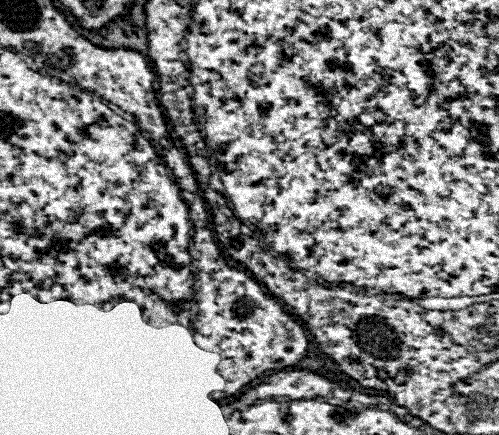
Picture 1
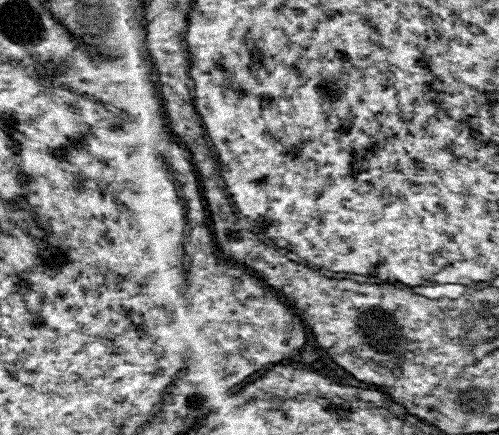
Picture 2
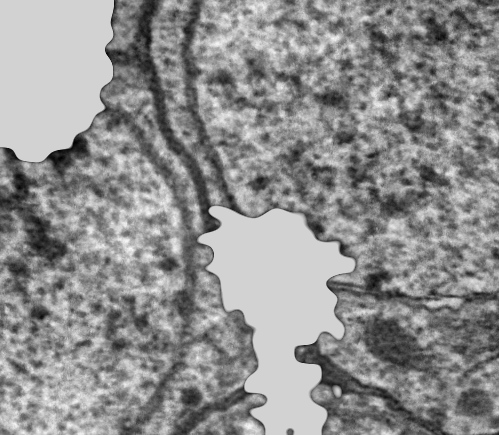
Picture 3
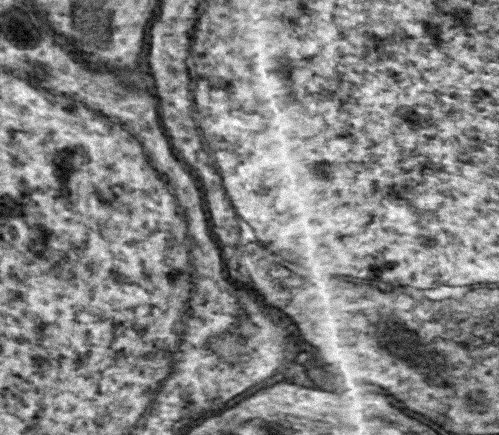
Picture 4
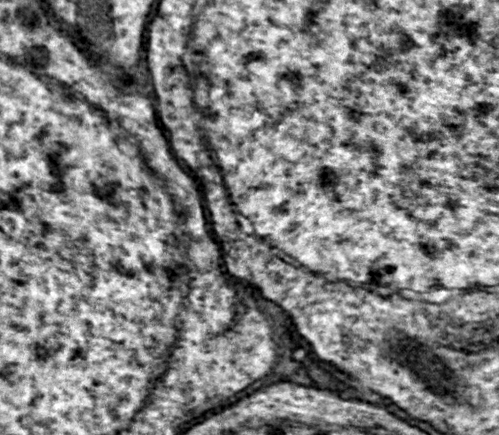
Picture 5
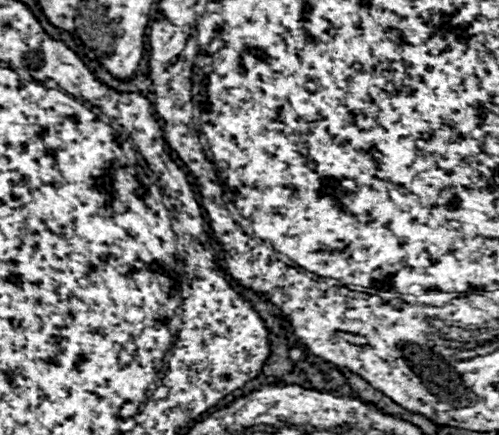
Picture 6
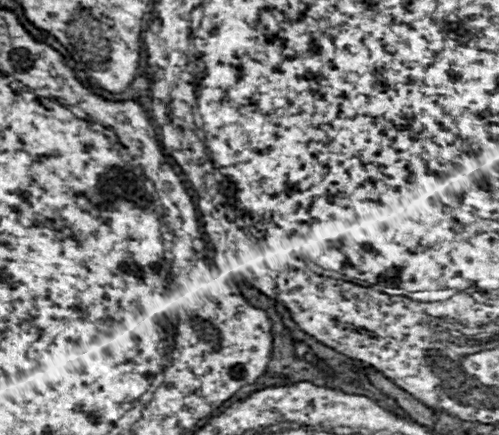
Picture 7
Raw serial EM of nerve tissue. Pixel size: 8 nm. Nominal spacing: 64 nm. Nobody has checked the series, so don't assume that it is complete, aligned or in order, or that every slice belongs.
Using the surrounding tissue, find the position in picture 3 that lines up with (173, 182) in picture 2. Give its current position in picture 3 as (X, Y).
(174, 186)

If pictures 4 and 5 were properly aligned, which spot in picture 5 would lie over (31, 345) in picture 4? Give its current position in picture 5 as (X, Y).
(30, 333)

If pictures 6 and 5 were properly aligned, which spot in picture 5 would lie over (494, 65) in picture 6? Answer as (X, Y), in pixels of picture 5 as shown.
(498, 66)

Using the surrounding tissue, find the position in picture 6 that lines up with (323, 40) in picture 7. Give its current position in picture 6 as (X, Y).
(326, 41)

